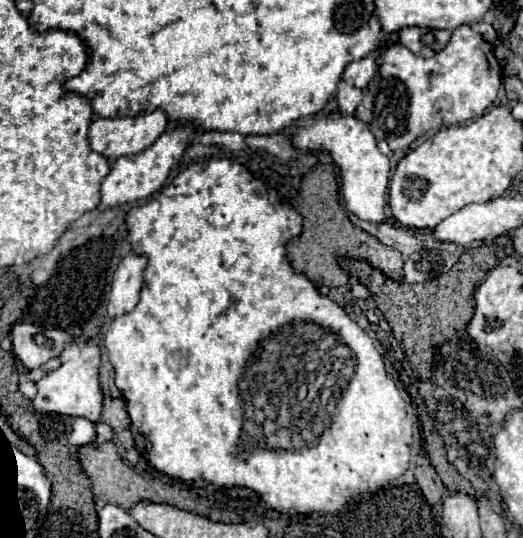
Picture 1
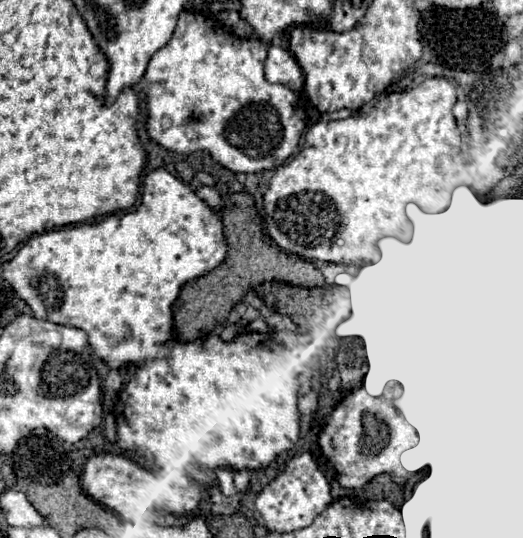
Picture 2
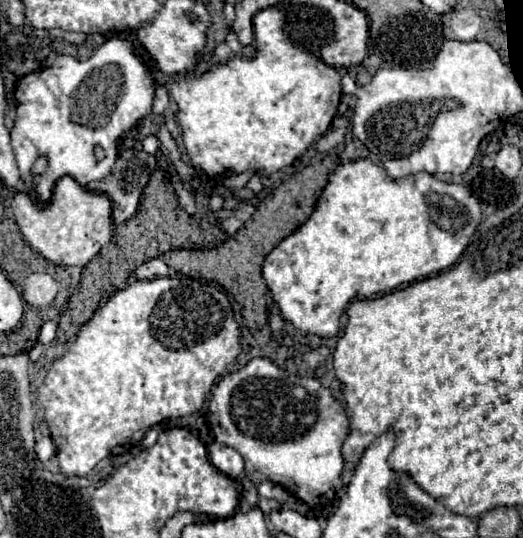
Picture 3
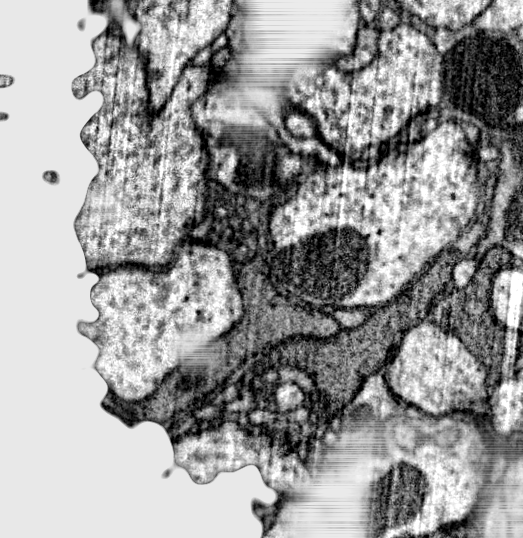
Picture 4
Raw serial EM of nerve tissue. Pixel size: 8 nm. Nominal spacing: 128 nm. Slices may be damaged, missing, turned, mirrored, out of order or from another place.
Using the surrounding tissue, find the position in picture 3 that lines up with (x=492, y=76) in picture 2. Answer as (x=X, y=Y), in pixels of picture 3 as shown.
(x=22, y=491)

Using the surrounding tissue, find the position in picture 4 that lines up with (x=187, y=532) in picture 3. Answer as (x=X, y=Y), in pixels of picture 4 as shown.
(x=349, y=49)

